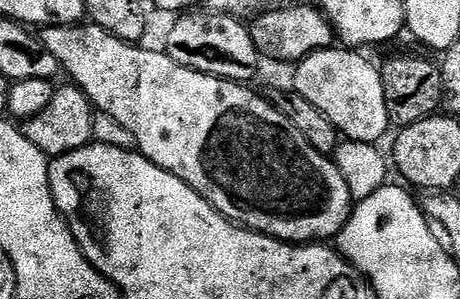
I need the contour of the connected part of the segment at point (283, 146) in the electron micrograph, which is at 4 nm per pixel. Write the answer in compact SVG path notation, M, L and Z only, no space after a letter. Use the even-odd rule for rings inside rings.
M83 21L72 27L44 27L41 38L45 49L57 57L62 74L67 74L71 78L68 80L86 93L92 108L111 115L113 121L121 121L121 125L133 133L140 155L185 181L185 185L212 203L232 223L271 235L282 243L300 245L334 240L347 224L353 200L334 158L313 149L302 133L271 104L270 98L263 96L262 99L257 92L250 91L250 86L234 83L232 79L218 79L182 67L167 56L166 50L150 51L144 45L127 43Z

